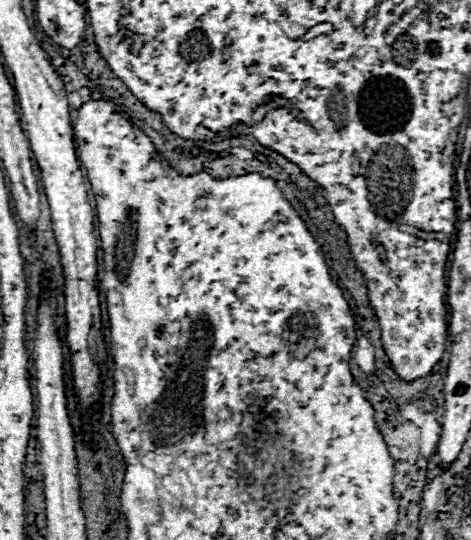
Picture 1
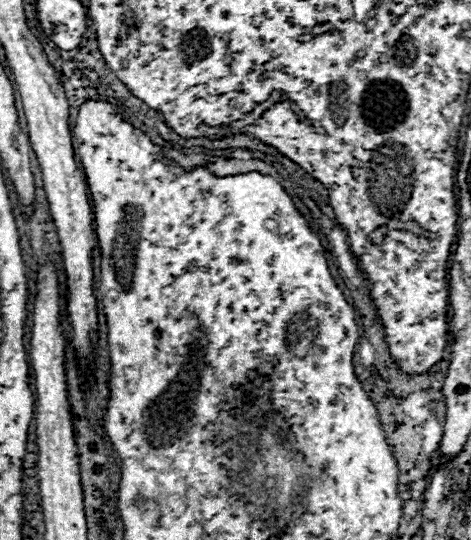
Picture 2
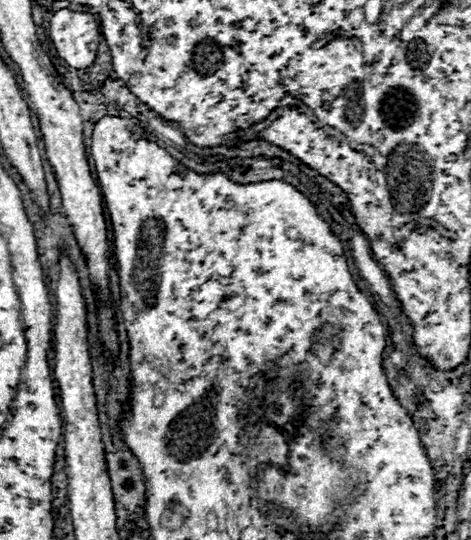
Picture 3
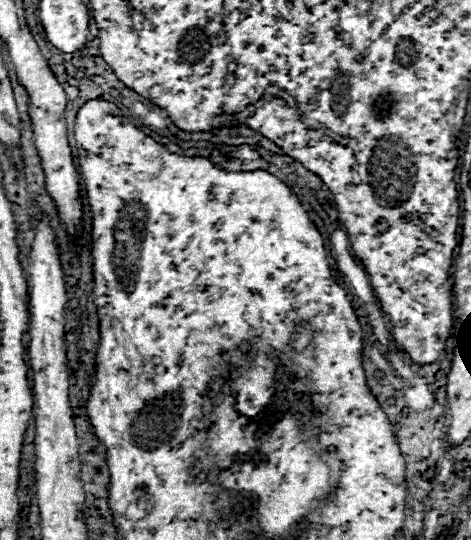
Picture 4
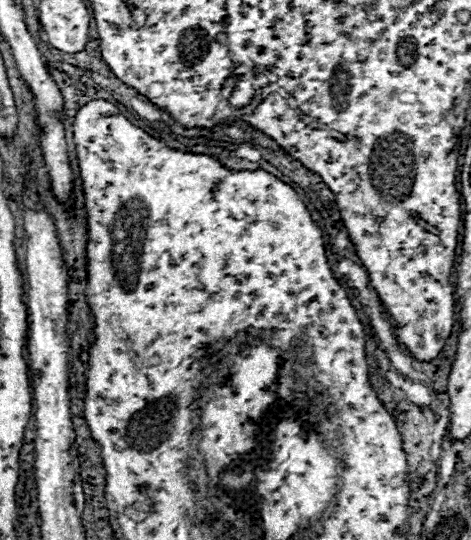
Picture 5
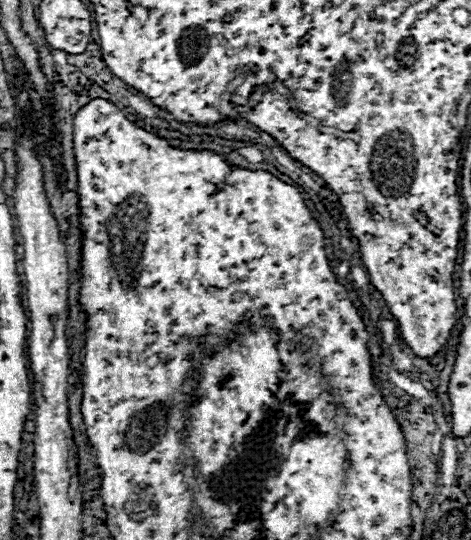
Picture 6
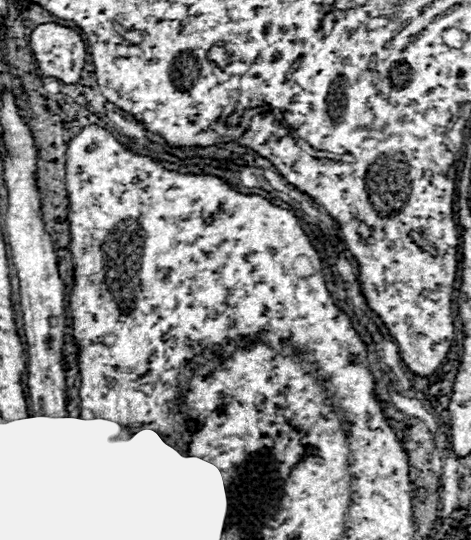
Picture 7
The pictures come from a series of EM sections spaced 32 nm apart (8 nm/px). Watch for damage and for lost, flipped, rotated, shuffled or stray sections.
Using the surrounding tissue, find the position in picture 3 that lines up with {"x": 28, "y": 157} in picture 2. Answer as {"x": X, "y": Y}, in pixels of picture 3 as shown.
{"x": 46, "y": 176}

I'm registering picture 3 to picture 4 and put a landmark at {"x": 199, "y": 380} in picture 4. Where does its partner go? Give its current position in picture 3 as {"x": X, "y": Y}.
{"x": 226, "y": 391}

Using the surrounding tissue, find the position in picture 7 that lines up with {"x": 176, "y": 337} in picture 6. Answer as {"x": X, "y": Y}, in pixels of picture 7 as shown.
{"x": 174, "y": 363}

